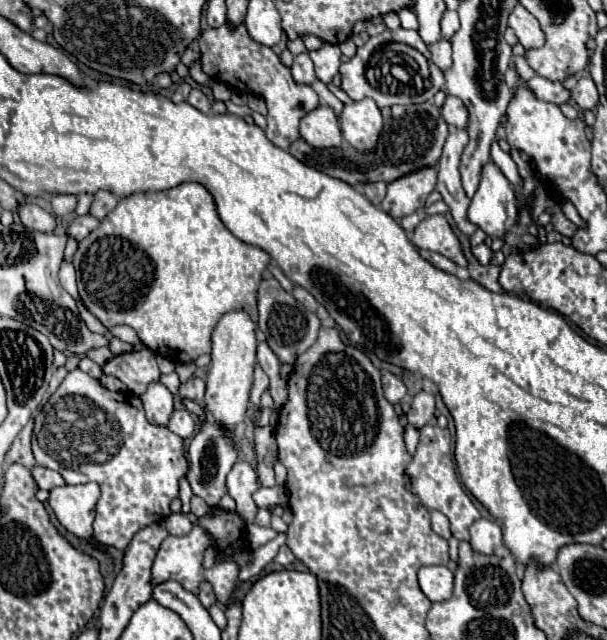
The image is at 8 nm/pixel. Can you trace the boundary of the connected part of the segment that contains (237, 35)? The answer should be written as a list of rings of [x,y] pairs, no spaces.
[[[243,22],[207,28],[199,38],[199,48],[205,74],[223,82],[231,90],[241,90],[245,94],[257,94],[265,98],[269,110],[265,134],[275,146],[287,150],[291,142],[299,140],[299,122],[307,112],[321,106],[319,96],[309,84],[295,84],[291,70],[281,62],[281,58],[269,46],[253,42]]]

